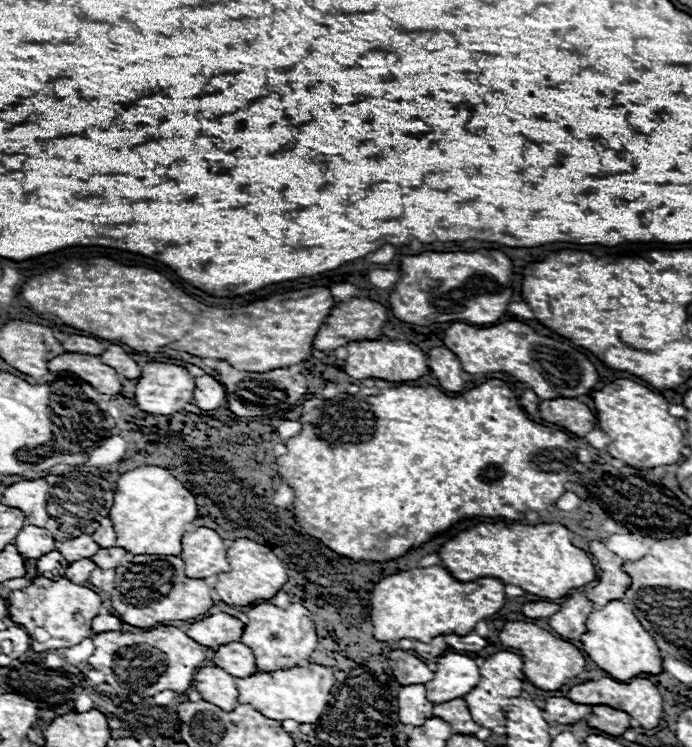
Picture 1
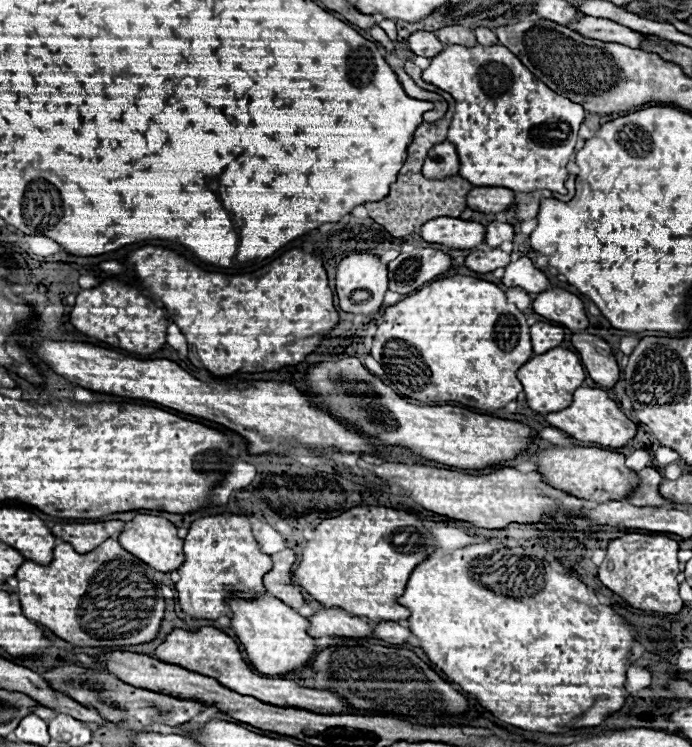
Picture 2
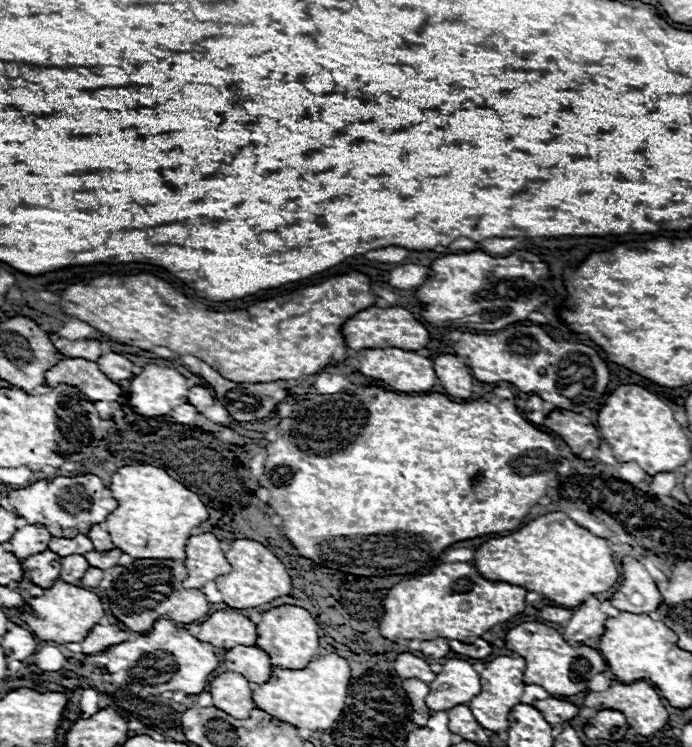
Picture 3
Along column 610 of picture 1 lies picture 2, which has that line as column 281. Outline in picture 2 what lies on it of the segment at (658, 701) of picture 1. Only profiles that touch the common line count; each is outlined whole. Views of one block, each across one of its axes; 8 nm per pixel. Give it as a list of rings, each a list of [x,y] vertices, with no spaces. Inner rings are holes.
[[[200,628],[200,630],[194,630],[194,632],[172,630],[172,634],[168,634],[166,642],[162,642],[156,648],[156,656],[160,660],[170,662],[170,664],[178,664],[178,666],[182,666],[190,672],[198,672],[202,676],[216,678],[222,686],[226,686],[234,692],[242,692],[244,696],[254,696],[254,698],[258,698],[266,704],[272,704],[272,706],[300,708],[300,710],[310,710],[310,712],[316,712],[316,714],[342,714],[342,712],[350,710],[350,706],[334,692],[304,688],[304,686],[296,684],[294,680],[270,678],[270,676],[258,674],[254,668],[250,668],[244,662],[244,658],[240,656],[238,644],[228,634],[224,634],[216,628]]]

